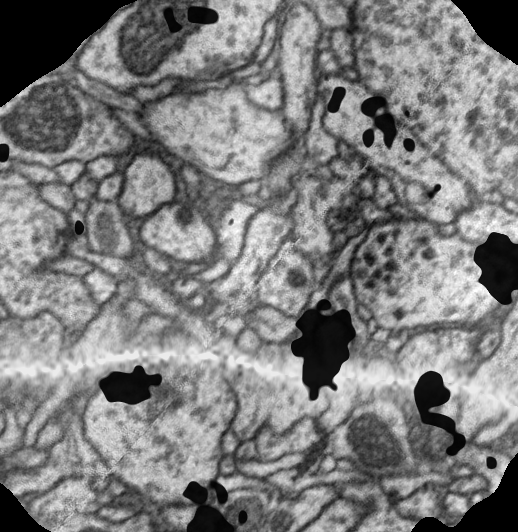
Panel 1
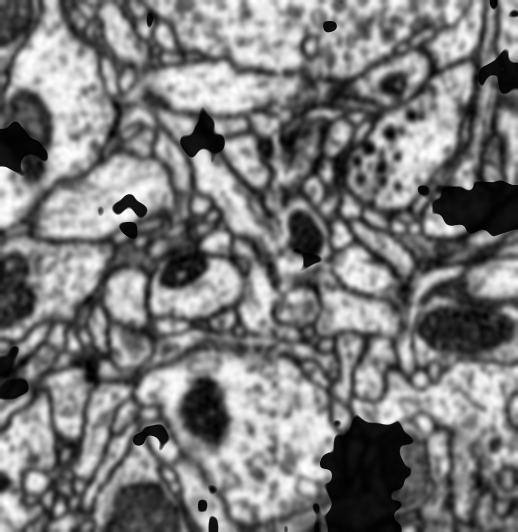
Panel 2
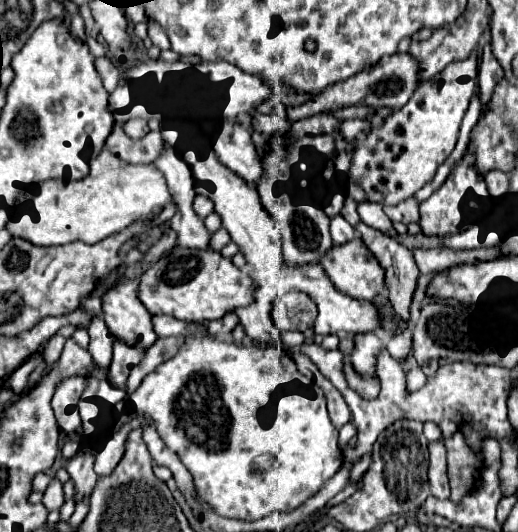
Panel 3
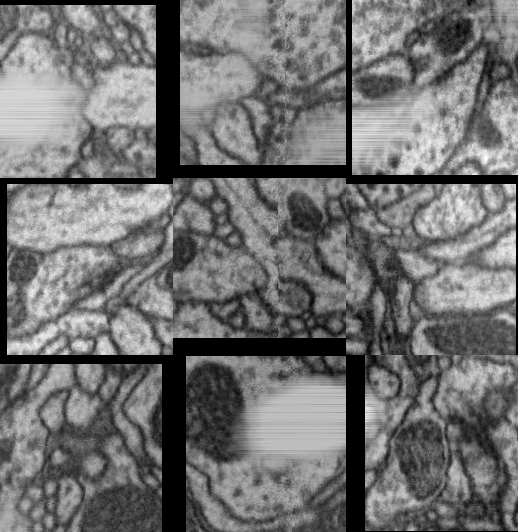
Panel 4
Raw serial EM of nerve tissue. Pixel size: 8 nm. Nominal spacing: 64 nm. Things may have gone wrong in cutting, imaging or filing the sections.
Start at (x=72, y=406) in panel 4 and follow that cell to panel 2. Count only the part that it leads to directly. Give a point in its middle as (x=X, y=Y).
(x=105, y=400)

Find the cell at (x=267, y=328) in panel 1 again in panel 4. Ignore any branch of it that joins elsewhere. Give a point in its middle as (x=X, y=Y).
(x=288, y=299)

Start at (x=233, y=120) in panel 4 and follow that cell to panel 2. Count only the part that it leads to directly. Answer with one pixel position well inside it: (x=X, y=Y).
(x=242, y=153)

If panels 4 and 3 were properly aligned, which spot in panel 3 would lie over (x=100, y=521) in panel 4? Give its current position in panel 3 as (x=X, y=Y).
(x=111, y=512)

